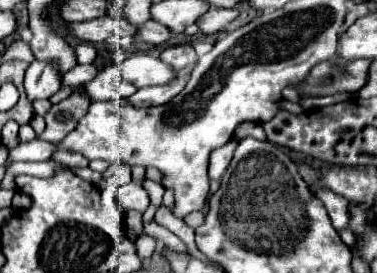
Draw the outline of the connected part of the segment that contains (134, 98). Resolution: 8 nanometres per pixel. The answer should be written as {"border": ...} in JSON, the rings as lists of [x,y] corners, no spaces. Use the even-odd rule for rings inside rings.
{"border":[[[181,69],[177,71],[177,77],[173,81],[169,81],[167,85],[159,85],[159,87],[143,87],[140,88],[135,95],[131,95],[131,103],[135,103],[137,107],[151,107],[151,105],[163,105],[167,101],[171,101],[177,93],[181,93],[181,89],[187,85],[191,77],[191,69]]]}

